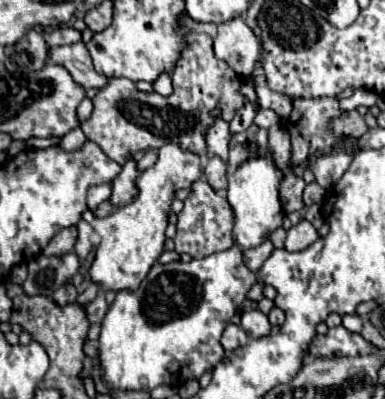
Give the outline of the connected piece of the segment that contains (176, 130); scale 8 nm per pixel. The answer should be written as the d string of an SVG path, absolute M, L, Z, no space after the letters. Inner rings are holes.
M195 32L185 34L185 50L181 50L181 58L177 60L177 66L173 68L171 78L173 78L171 96L161 96L157 92L139 92L131 80L111 78L109 84L105 88L101 88L99 94L93 98L93 114L85 122L81 122L81 130L85 132L85 136L91 142L95 142L117 164L125 164L125 160L135 156L137 152L159 150L161 146L173 144L173 142L177 142L185 152L199 154L201 158L207 156L205 134L207 134L209 126L217 120L215 116L211 116L211 112L215 108L219 108L221 110L219 118L223 118L225 122L233 120L235 112L247 104L247 98L239 92L243 78L237 72L233 72L225 62L215 58L211 36L195 34Z

